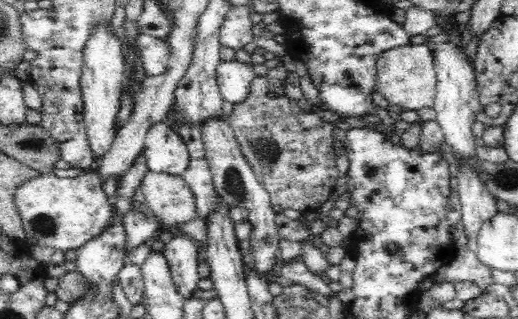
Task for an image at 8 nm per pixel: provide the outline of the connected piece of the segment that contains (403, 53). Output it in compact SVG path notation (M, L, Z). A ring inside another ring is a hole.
M407 44L384 51L376 61L376 87L390 105L398 105L407 111L419 111L423 107L433 107L436 97L436 71L433 54L427 44Z

